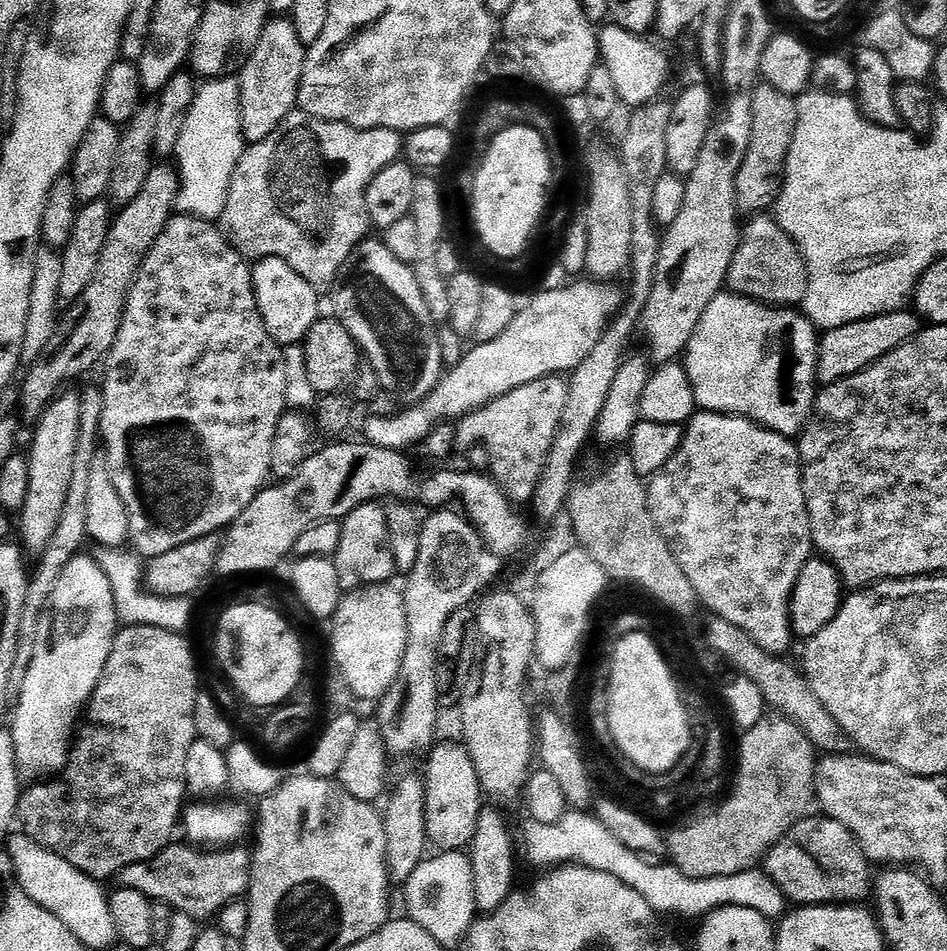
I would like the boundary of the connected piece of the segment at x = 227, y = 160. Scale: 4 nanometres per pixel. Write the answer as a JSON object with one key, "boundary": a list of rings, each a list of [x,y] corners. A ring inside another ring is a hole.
{"boundary":[[[225,74],[218,80],[203,81],[196,89],[190,114],[186,114],[182,134],[178,134],[174,164],[180,174],[180,193],[175,211],[185,216],[196,216],[200,220],[219,221],[226,210],[232,175],[245,147],[239,79],[235,75]]]}

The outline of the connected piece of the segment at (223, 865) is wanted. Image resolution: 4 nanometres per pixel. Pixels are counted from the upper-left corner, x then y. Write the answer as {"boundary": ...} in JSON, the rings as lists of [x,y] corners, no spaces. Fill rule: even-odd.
{"boundary":[[[187,842],[169,844],[154,858],[126,866],[118,877],[119,887],[138,890],[148,900],[170,906],[173,912],[190,914],[198,922],[219,917],[227,904],[244,900],[251,881],[252,854],[247,847],[201,850]]]}

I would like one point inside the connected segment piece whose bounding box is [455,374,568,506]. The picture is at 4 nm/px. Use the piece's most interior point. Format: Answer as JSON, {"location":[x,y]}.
{"location":[517,430]}

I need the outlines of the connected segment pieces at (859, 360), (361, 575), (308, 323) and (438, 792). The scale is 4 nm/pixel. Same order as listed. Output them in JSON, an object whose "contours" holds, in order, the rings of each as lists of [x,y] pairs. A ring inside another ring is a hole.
{"contours":[[[[901,310],[827,329],[819,337],[816,350],[817,381],[821,385],[833,384],[853,376],[855,372],[860,372],[878,362],[890,350],[902,346],[907,340],[914,339],[920,333],[921,327],[921,317],[915,311]]],[[[375,503],[358,506],[342,521],[342,542],[338,542],[335,557],[341,593],[358,591],[374,584],[387,584],[397,575],[394,554],[390,554],[388,524],[384,513]]],[[[267,256],[265,260],[255,261],[252,268],[252,281],[254,294],[258,302],[258,310],[262,314],[262,322],[277,344],[281,346],[299,345],[308,337],[317,320],[321,319],[320,296],[321,293],[302,274],[298,274],[282,258]]],[[[463,743],[439,744],[427,753],[428,765],[422,768],[426,790],[426,834],[433,849],[461,851],[469,847],[480,817],[482,793],[478,770],[474,770],[474,762]]]]}

